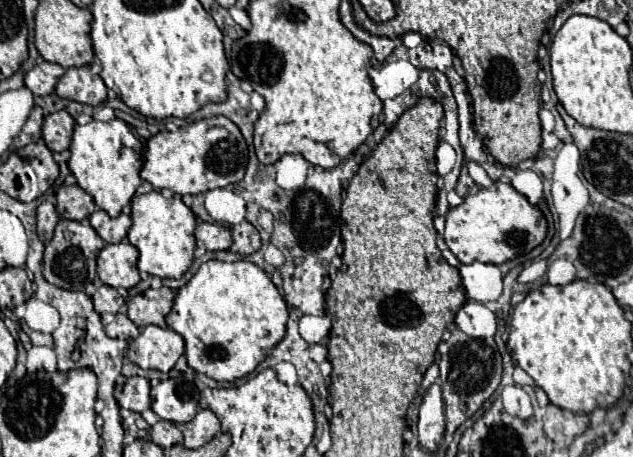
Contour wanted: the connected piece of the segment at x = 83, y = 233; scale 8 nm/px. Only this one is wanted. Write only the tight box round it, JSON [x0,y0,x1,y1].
[43,220,105,290]

